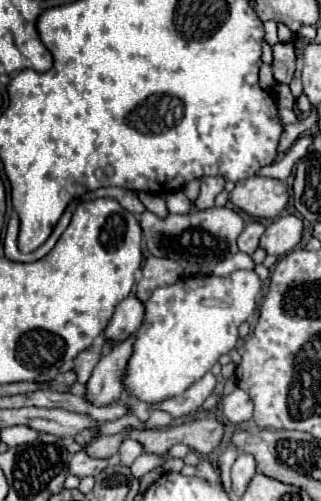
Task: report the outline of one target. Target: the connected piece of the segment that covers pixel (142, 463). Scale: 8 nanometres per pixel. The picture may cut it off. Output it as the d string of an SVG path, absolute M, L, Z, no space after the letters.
M142 452L142 454L132 462L130 470L132 470L132 474L134 474L134 476L144 476L146 472L150 472L150 470L154 470L154 468L164 466L164 462L166 462L166 460L168 460L168 456L166 456L166 454L158 456L158 454Z

